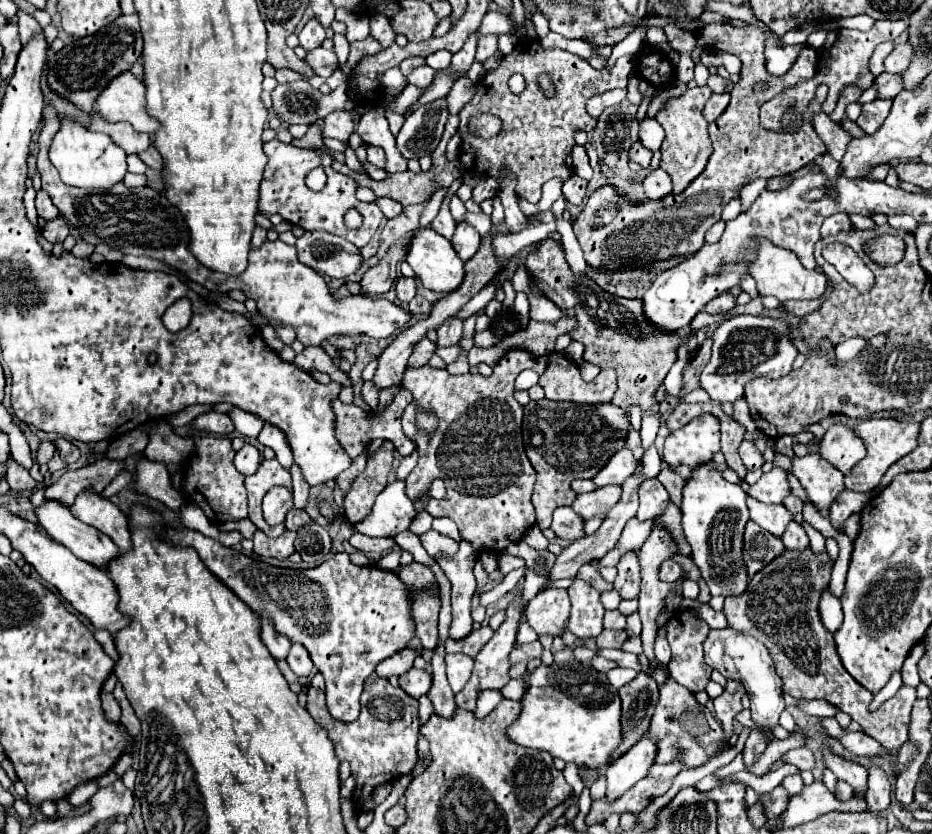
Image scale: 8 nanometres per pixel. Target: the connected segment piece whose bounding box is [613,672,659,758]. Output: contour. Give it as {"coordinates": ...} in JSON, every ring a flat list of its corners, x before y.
{"coordinates":[[639,672,635,680,619,688,619,696,623,702,623,742,613,758,621,756,621,752,629,750,629,746,637,744,637,740,641,740,645,730,649,728,653,710,659,700,659,688,649,674]]}

